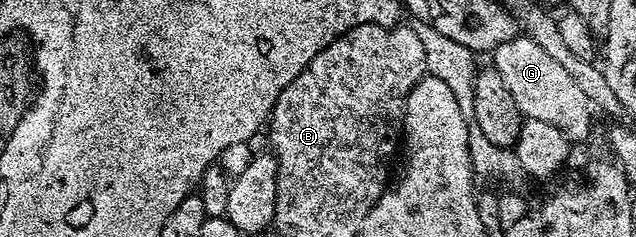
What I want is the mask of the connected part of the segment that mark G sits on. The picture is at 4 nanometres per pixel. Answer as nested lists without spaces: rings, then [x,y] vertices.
[[[526,36],[510,38],[496,46],[493,51],[493,65],[495,71],[505,80],[505,88],[513,92],[513,100],[517,104],[520,115],[524,119],[543,120],[546,124],[555,125],[556,128],[572,143],[579,142],[591,130],[592,107],[587,101],[585,92],[581,92],[577,80],[544,52],[538,44]]]

